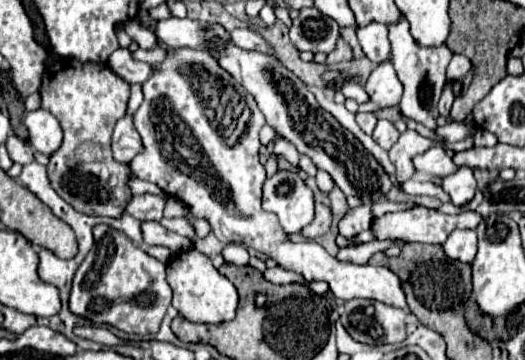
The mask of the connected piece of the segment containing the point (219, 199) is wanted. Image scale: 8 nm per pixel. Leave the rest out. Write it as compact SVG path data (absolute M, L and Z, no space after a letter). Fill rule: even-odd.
M170 49L168 57L142 85L142 91L144 91L144 101L140 109L134 113L134 125L142 137L144 151L130 161L130 167L138 179L156 183L170 197L184 201L190 207L190 213L194 217L206 219L210 223L212 233L222 243L240 243L246 247L254 247L270 255L280 267L304 275L308 283L326 281L330 285L330 291L338 299L344 299L344 301L356 299L356 297L376 299L408 311L402 283L388 267L342 263L316 241L290 243L274 213L266 213L262 209L260 199L262 199L262 183L266 179L266 169L258 161L258 149L260 149L258 131L262 129L266 119L258 109L258 105L252 101L252 97L248 97L246 91L240 89L238 81L234 81L234 77L230 77L230 73L226 73L208 51ZM242 105L250 111L250 115L246 113L242 115L238 111L238 107Z

